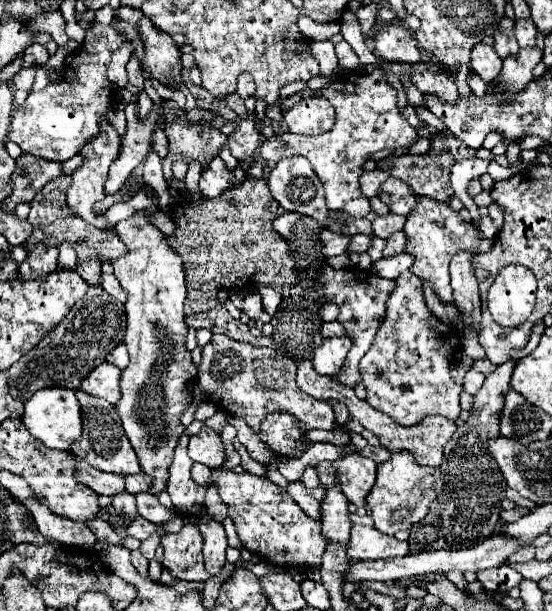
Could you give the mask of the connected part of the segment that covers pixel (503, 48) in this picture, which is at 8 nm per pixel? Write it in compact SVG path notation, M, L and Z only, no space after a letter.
M502 18L500 24L498 24L498 30L494 32L494 40L496 40L494 50L500 58L516 54L520 50L520 46L518 46L516 36L514 36L514 20Z

